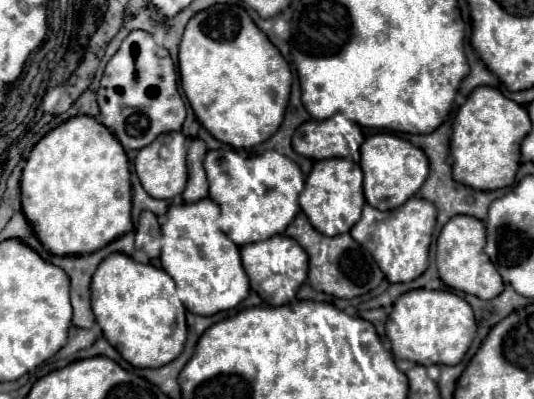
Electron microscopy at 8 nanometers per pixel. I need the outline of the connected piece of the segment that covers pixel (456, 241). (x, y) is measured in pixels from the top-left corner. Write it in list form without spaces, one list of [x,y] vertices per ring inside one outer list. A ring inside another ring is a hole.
[[[458,214],[458,216],[450,218],[448,224],[442,228],[436,244],[438,244],[436,266],[438,266],[440,278],[446,286],[462,290],[466,294],[474,294],[484,300],[496,298],[504,290],[502,276],[498,274],[498,270],[494,268],[494,264],[490,262],[490,258],[484,252],[486,230],[484,230],[482,220],[478,220],[474,216],[466,216],[466,214]]]

